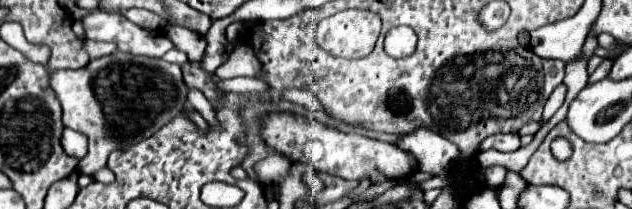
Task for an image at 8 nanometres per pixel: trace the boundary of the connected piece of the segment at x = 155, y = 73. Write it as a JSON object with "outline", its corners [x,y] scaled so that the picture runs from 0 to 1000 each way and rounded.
{"outline":[[[199,249],[161,268],[146,287],[136,325],[92,335],[79,373],[79,411],[98,498],[101,603],[139,660],[139,737],[120,794],[127,833],[139,842],[149,842],[168,794],[177,718],[241,651],[272,584],[272,565],[291,545],[297,450],[282,306]]]}

